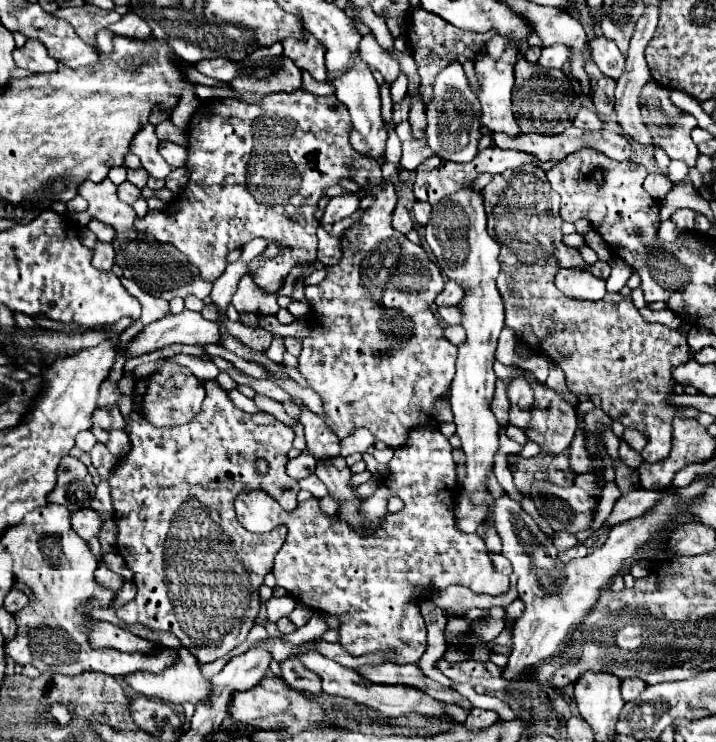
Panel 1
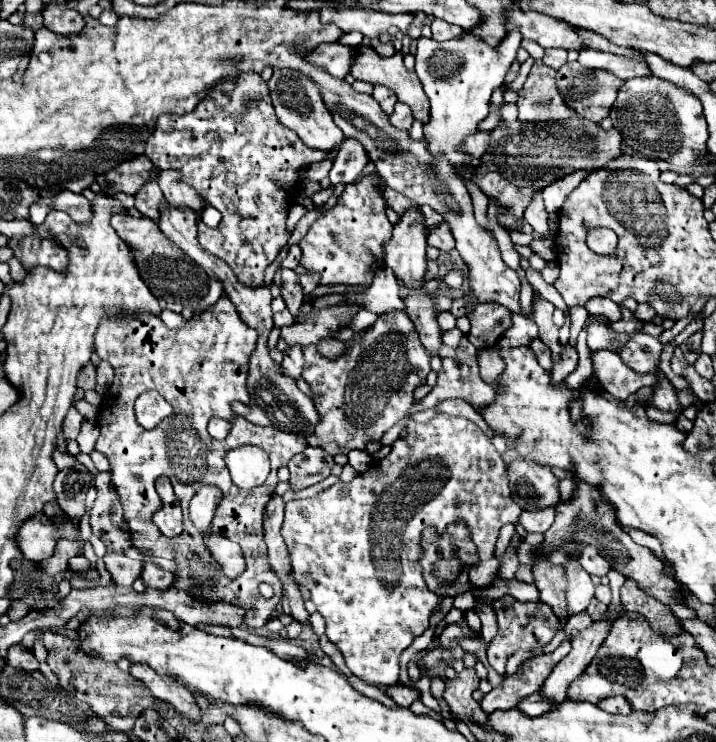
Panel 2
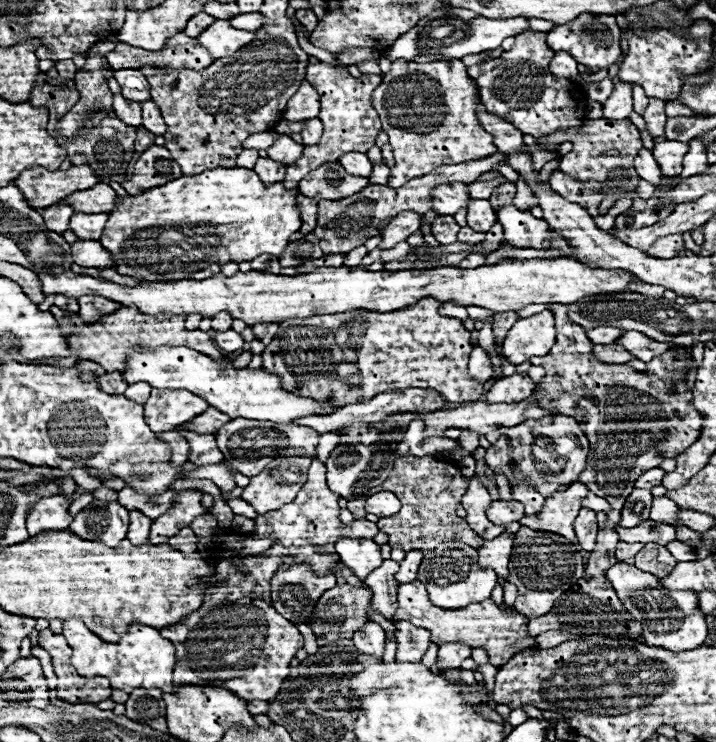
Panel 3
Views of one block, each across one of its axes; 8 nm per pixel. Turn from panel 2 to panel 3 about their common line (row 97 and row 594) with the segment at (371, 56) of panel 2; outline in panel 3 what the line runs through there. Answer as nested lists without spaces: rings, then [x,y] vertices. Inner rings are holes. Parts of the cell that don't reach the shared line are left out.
[[[418,580],[410,584],[398,584],[398,608],[394,614],[394,622],[412,622],[414,626],[430,630],[430,638],[436,644],[444,642],[462,642],[472,648],[486,648],[488,650],[488,662],[494,666],[502,666],[508,662],[508,658],[528,646],[536,646],[534,638],[528,638],[526,624],[528,618],[518,614],[514,608],[508,612],[500,606],[496,606],[492,600],[478,602],[476,606],[466,606],[458,610],[446,610],[432,606],[426,596],[426,586]]]

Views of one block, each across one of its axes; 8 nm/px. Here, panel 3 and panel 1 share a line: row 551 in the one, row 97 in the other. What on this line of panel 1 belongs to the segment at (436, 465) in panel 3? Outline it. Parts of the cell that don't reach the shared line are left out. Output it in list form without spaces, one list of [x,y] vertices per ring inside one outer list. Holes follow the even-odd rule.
[[[414,8],[410,12],[404,38],[408,38],[408,42],[412,46],[412,56],[416,58],[416,68],[418,68],[418,74],[420,74],[420,94],[422,94],[424,106],[428,106],[430,100],[432,100],[428,94],[432,94],[432,84],[434,84],[434,78],[438,76],[438,72],[446,66],[454,64],[454,62],[462,64],[472,92],[476,92],[476,94],[480,92],[480,86],[476,82],[476,70],[472,66],[472,58],[476,56],[476,50],[480,50],[480,46],[484,46],[484,42],[488,42],[488,38],[492,38],[492,36],[496,36],[496,34],[492,34],[492,30],[484,32],[484,34],[464,32],[464,30],[452,26],[452,24],[446,24],[436,14],[428,14],[422,8]],[[408,94],[404,96],[402,102],[394,104],[394,110],[392,110],[392,120],[394,120],[394,124],[400,124],[400,122],[408,120],[408,106],[410,106],[410,102],[408,102]]]

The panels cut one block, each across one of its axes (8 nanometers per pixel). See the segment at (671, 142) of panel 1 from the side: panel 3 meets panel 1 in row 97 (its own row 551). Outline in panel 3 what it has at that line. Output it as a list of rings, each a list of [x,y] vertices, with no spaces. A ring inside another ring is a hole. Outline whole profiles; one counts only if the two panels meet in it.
[[[644,544],[644,548],[636,554],[634,558],[634,566],[644,570],[644,572],[650,572],[658,578],[664,578],[664,574],[670,574],[676,566],[676,558],[668,552],[666,546],[660,546],[660,544]]]

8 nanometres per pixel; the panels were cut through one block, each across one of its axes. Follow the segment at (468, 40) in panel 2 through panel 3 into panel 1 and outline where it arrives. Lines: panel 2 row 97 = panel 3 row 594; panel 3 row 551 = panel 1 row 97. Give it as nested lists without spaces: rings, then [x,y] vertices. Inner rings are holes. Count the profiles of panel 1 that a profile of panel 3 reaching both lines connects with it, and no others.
[[[452,64],[444,68],[434,80],[434,98],[426,112],[426,144],[436,152],[436,156],[454,160],[454,162],[470,162],[476,156],[476,144],[480,138],[480,102],[470,90],[464,70],[460,64]]]

